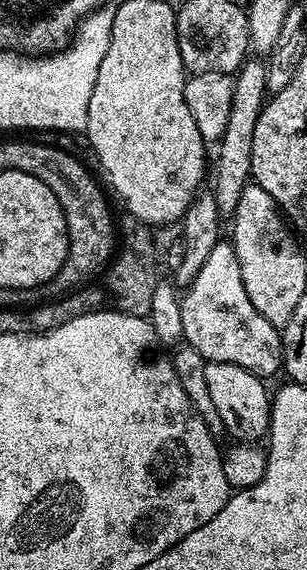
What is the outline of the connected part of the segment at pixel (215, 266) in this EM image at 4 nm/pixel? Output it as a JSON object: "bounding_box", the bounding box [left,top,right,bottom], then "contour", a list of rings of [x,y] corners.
{"bounding_box":[180,242,283,378],"contour":[[[219,242],[212,249],[212,254],[208,254],[208,259],[204,261],[204,267],[200,269],[200,274],[196,274],[196,278],[181,293],[181,310],[180,316],[183,319],[183,337],[185,343],[190,344],[196,350],[200,350],[200,354],[207,362],[215,364],[216,362],[232,362],[232,366],[240,366],[244,370],[248,370],[252,374],[263,378],[274,376],[277,372],[283,371],[282,367],[282,334],[279,329],[272,326],[272,322],[268,322],[268,318],[264,318],[264,314],[260,314],[260,310],[256,310],[256,306],[252,306],[252,298],[248,298],[248,290],[244,290],[244,278],[240,274],[240,258],[236,258],[236,250],[233,243]]]}

